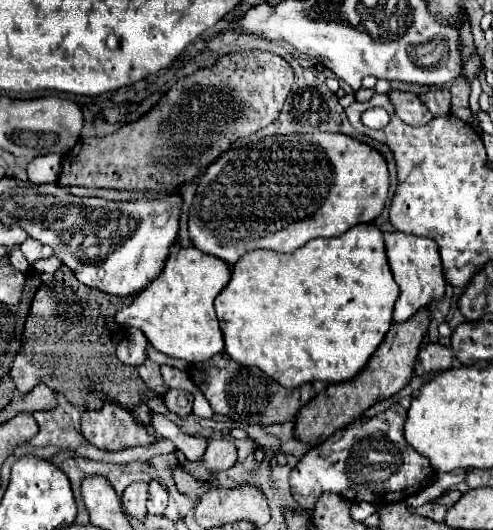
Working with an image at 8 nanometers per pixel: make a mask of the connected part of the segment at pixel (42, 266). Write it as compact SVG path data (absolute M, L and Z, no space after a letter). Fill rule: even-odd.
M58 256L42 258L42 260L36 260L36 262L32 264L34 270L38 270L38 272L50 272L50 274L54 274L60 266L62 266L62 260L60 260Z

